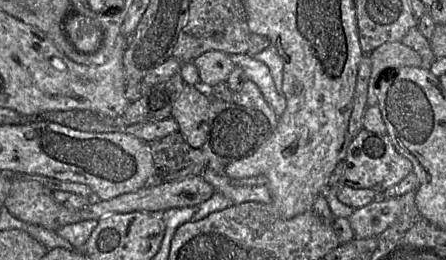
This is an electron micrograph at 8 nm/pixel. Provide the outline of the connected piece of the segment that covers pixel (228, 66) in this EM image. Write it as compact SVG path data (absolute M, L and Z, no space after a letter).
M217 50L204 52L193 63L199 71L200 81L208 86L225 82L235 67L227 53Z

